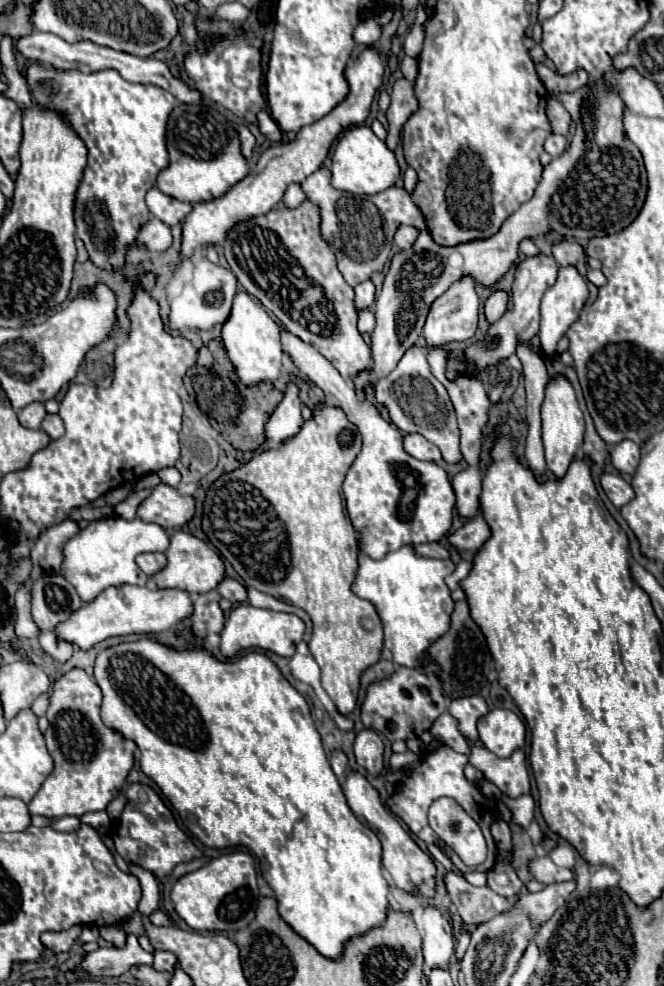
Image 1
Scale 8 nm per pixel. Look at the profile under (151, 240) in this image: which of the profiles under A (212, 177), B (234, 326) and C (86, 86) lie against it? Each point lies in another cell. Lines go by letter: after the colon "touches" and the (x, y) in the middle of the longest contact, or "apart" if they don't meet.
A: apart
B: apart
C: touches (139, 229)

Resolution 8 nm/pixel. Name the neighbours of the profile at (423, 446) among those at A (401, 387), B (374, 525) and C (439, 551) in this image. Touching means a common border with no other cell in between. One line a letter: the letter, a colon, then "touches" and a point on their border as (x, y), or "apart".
A: touches (429, 441)
B: touches (415, 457)
C: apart

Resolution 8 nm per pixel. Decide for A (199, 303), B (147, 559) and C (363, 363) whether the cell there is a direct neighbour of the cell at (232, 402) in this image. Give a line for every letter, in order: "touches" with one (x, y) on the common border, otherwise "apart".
A: apart
B: apart
C: apart

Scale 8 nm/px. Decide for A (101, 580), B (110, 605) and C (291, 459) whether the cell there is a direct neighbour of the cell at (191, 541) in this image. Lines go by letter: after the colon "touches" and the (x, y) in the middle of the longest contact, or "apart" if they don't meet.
A: touches (169, 542)
B: touches (170, 588)
C: touches (213, 547)

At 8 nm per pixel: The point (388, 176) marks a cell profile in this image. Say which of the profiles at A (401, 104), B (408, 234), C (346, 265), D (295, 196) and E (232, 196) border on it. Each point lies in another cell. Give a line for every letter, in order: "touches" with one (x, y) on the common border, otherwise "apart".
A: touches (388, 147)
B: apart
C: touches (356, 193)
D: apart
E: touches (347, 128)

